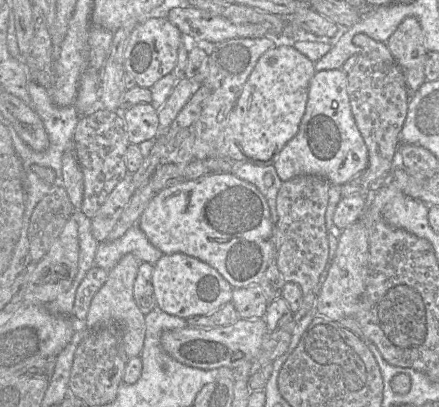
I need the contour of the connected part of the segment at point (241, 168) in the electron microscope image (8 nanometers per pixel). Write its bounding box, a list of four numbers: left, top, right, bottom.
[231,162,283,225]

